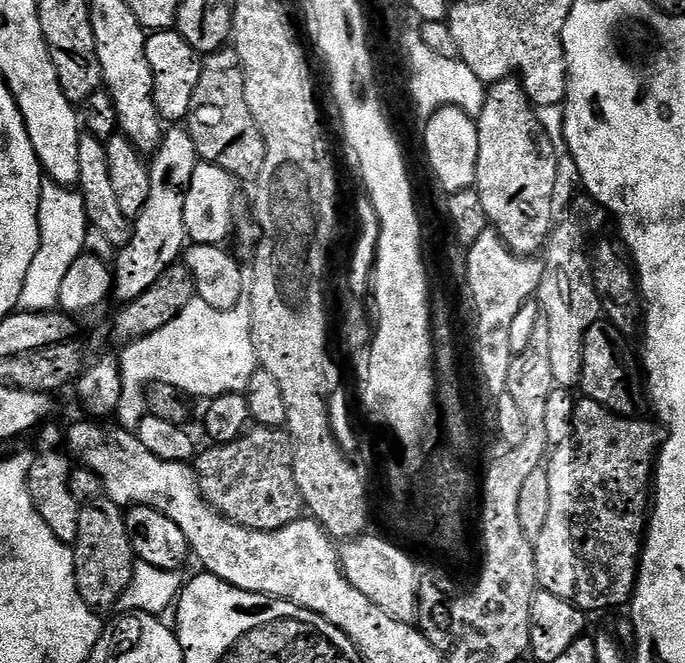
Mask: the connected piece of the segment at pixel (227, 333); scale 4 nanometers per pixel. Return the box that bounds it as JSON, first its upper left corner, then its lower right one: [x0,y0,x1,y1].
[118,294,258,398]

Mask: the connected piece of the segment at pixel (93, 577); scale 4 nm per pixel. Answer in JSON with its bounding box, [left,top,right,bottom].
[74,498,137,614]

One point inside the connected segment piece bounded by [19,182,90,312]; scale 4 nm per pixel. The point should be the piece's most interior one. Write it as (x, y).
(64, 226)

